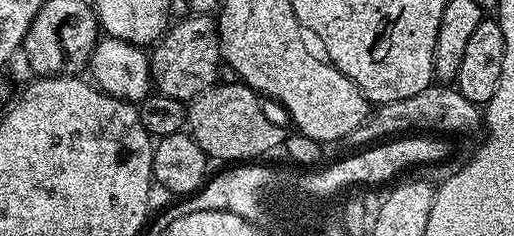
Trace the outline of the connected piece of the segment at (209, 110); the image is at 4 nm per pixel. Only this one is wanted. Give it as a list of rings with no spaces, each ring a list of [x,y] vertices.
[[[215,84],[213,89],[205,89],[188,105],[190,126],[188,132],[206,153],[207,158],[214,157],[218,163],[250,163],[262,159],[265,153],[273,149],[281,150],[284,145],[284,132],[266,114],[263,98],[249,85]]]

